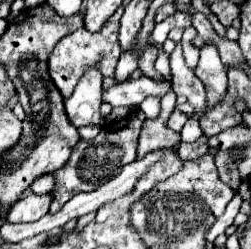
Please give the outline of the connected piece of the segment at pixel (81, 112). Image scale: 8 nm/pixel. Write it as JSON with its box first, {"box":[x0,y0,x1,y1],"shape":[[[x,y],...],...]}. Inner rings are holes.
{"box":[64,67,104,127],"shape":[[[92,67],[86,69],[86,73],[80,77],[74,93],[64,99],[64,109],[74,127],[82,127],[88,123],[104,125],[104,119],[100,115],[100,93],[102,93],[102,73]]]}

